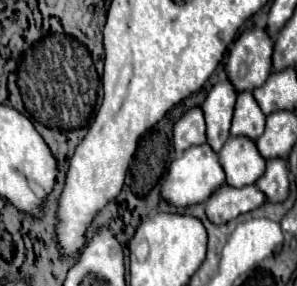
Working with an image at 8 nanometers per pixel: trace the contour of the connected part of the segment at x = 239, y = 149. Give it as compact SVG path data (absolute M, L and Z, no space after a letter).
M230 137L220 149L218 159L230 187L254 185L266 169L266 161L258 157L256 143L248 137Z

